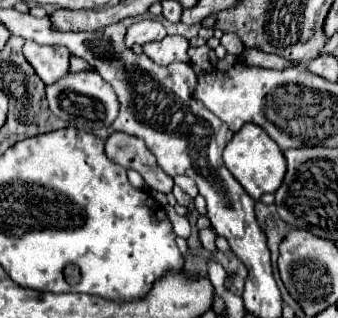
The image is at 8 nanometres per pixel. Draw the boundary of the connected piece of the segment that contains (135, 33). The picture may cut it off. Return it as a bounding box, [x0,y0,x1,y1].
[126,19,164,47]

